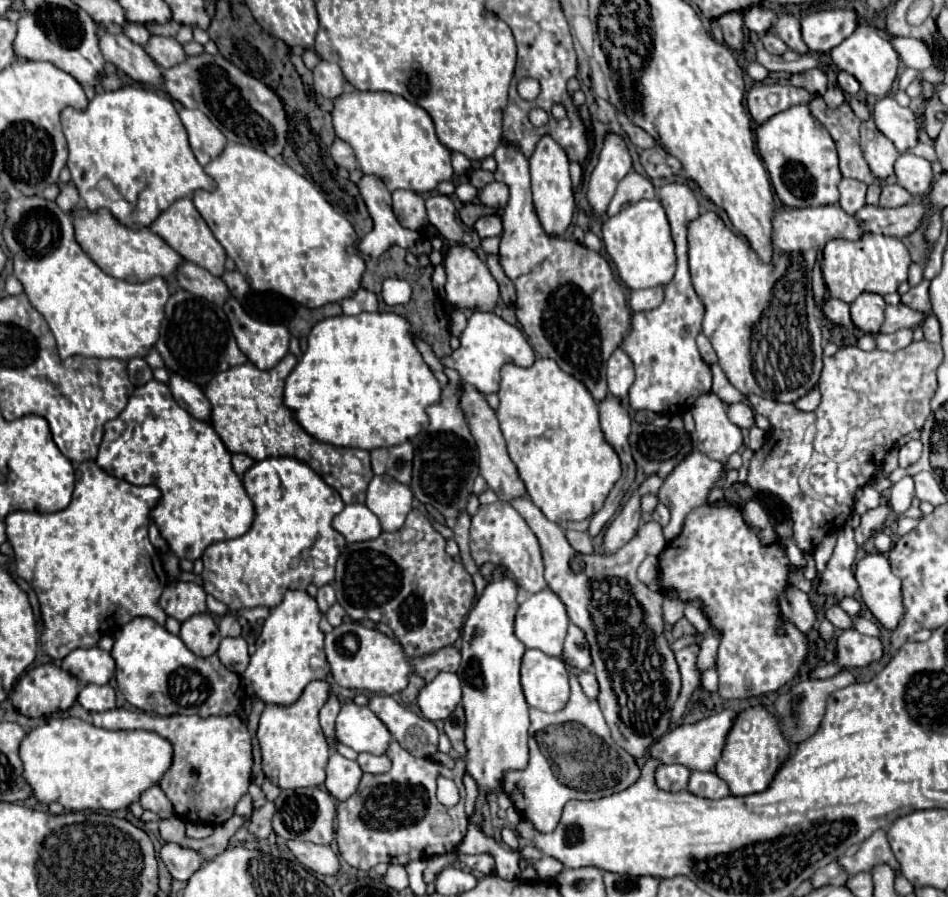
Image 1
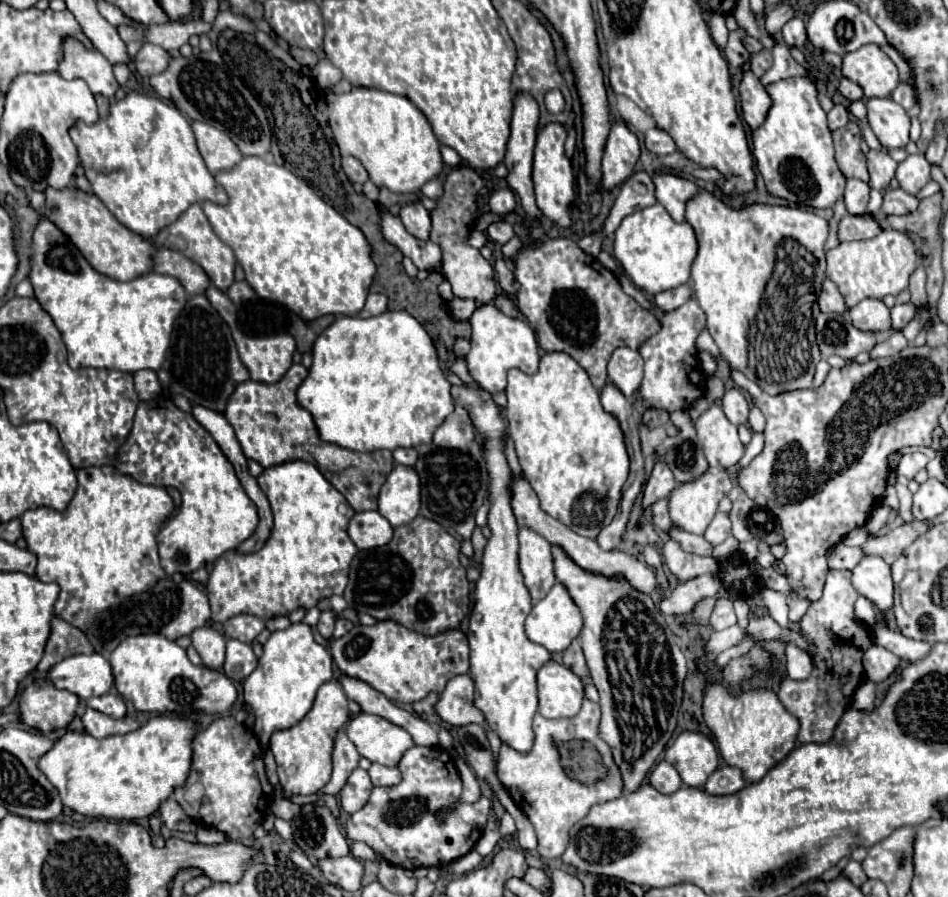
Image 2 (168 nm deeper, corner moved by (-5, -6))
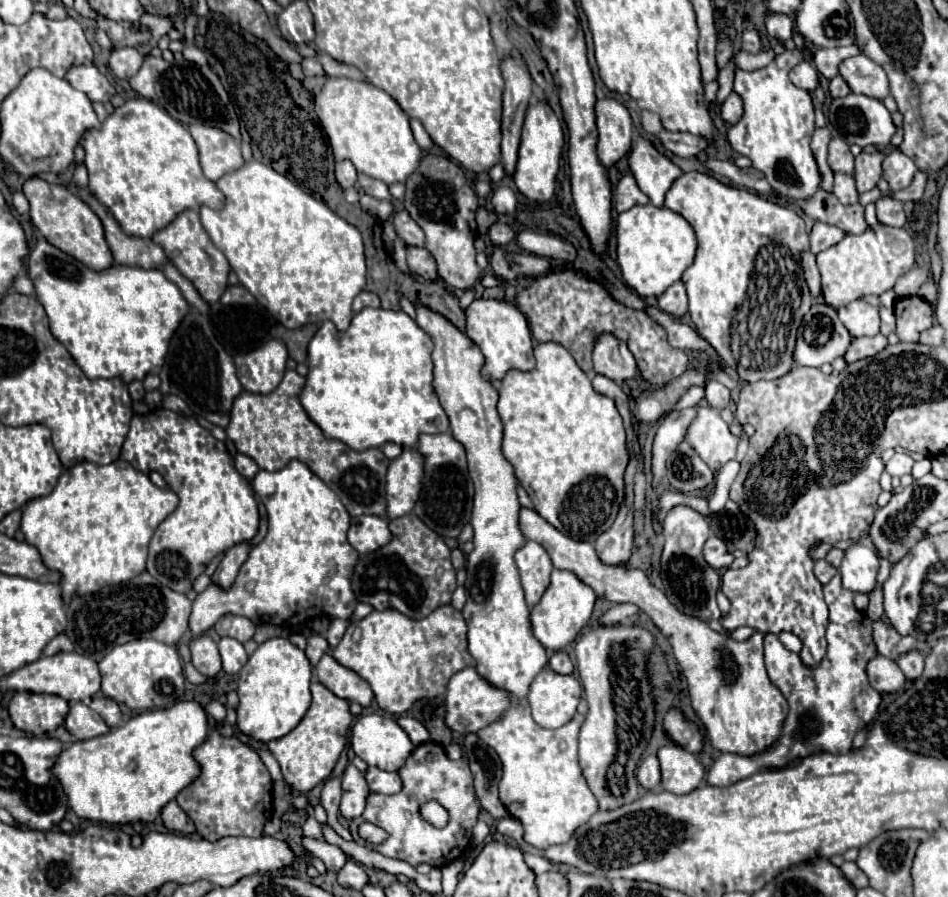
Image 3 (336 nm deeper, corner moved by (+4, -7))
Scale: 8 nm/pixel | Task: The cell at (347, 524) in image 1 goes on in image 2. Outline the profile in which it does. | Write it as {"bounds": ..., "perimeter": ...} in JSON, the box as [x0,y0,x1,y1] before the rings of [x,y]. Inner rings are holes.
{"bounds":[348,511,392,549],"perimeter":[[[362,511],[350,519],[348,535],[358,549],[374,549],[390,541],[392,527],[378,511]]]}

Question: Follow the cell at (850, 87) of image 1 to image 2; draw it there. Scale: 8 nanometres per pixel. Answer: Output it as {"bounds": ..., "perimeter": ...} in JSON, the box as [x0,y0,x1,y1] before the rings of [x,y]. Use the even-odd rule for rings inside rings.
{"bounds":[838,77,864,101],"perimeter":[[[842,77],[838,91],[840,91],[840,93],[846,97],[846,99],[850,99],[850,101],[864,99],[864,93],[862,93],[862,89],[860,89],[860,87],[858,87],[854,81],[850,81],[850,79],[846,79],[846,77]]]}

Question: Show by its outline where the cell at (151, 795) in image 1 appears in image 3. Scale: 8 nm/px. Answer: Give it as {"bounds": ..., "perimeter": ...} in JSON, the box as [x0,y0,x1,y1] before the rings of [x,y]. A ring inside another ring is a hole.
{"bounds":[161,800,195,834],"perimeter":[[[171,800],[163,812],[161,812],[163,824],[173,830],[173,832],[181,832],[181,834],[193,834],[195,832],[195,824],[189,820],[189,816],[179,808],[179,804],[175,800]]]}

